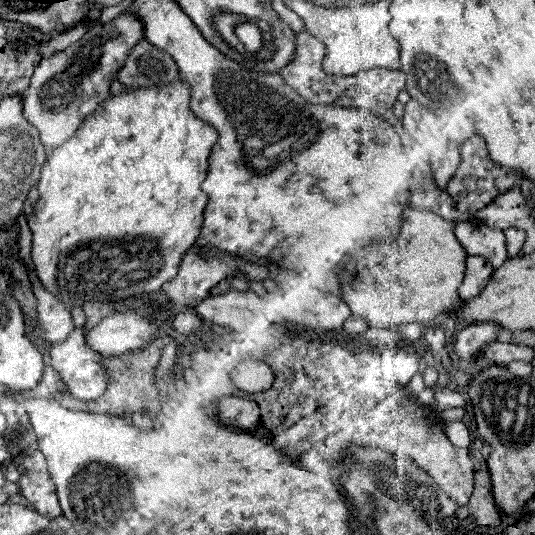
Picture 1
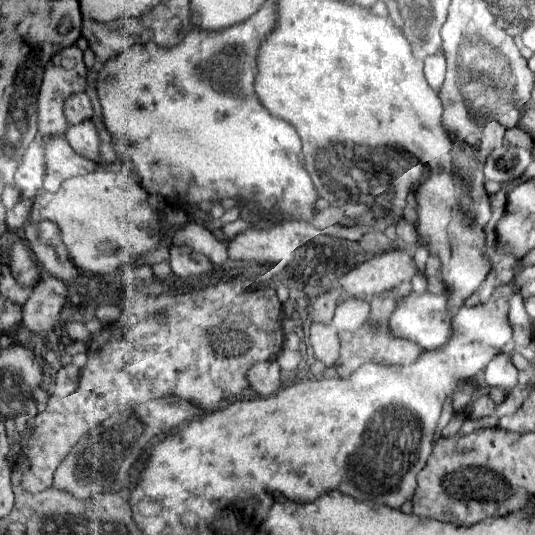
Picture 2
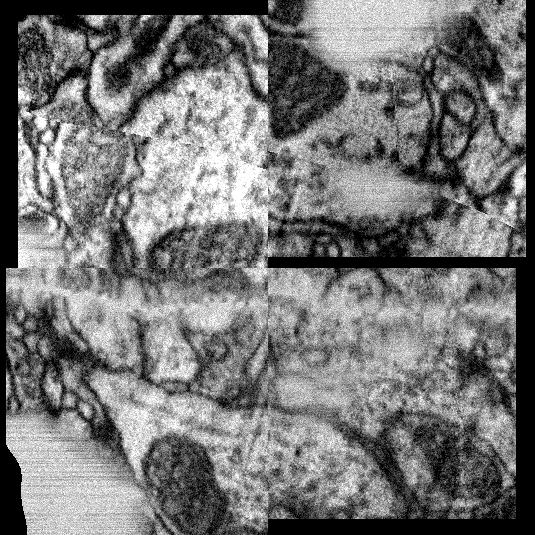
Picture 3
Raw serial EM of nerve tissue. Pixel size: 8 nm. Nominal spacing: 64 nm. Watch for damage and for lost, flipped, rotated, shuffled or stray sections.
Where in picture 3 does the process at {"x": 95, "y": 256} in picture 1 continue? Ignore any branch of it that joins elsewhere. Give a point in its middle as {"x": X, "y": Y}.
{"x": 206, "y": 212}

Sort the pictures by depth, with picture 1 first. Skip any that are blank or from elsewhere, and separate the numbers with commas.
1, 3, 2

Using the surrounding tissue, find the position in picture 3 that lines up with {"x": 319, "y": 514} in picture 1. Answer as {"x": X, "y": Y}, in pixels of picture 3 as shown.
{"x": 351, "y": 486}

